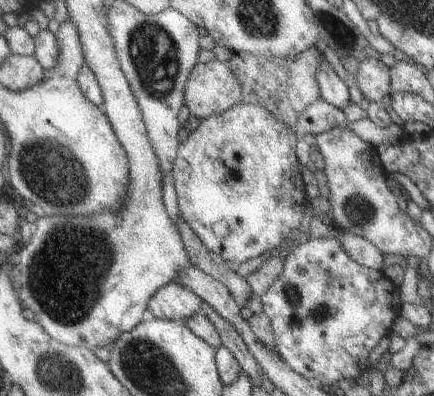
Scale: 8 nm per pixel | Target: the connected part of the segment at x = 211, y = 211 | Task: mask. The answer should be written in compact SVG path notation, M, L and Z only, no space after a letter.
M238 102L221 114L204 118L200 125L178 146L171 169L177 191L179 217L223 260L244 263L276 247L281 247L292 229L307 217L307 194L302 180L302 165L295 148L294 130L276 119L265 107Z

